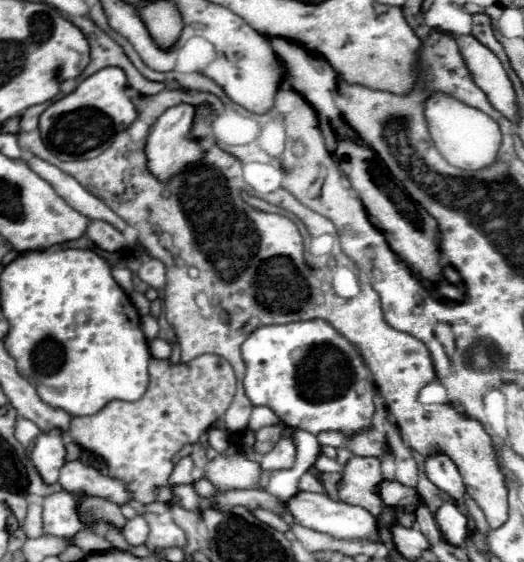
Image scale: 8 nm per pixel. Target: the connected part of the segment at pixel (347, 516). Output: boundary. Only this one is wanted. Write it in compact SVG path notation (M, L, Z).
M297 492L297 498L289 502L289 514L297 520L297 524L331 534L335 538L345 540L365 540L377 536L377 520L361 506L343 504L339 500L331 500L327 494L311 494L311 492Z

